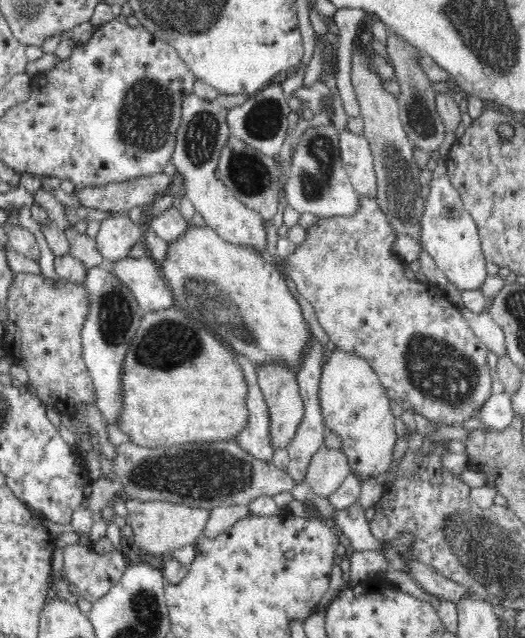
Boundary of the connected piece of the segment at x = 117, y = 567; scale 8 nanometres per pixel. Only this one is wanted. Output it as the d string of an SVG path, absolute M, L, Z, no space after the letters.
M74 543L63 548L63 557L67 582L73 583L79 596L92 604L121 580L127 568L124 554L116 549L101 555L95 554L92 546Z

